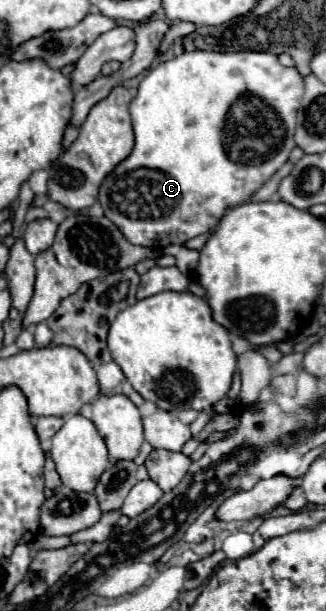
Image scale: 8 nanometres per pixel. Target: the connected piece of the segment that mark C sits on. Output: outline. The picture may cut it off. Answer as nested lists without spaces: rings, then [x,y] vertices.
[[[193,50],[193,52],[183,52],[181,56],[175,56],[167,62],[161,62],[153,70],[145,74],[145,78],[139,84],[139,92],[133,98],[129,110],[131,110],[131,120],[133,120],[133,130],[135,130],[135,148],[125,158],[101,184],[99,190],[99,204],[103,206],[105,216],[117,224],[117,228],[125,234],[125,238],[131,244],[137,246],[149,246],[149,248],[165,248],[169,244],[185,244],[187,240],[215,230],[215,226],[221,222],[225,212],[237,204],[243,204],[249,200],[253,192],[257,192],[289,158],[295,142],[295,116],[297,108],[301,104],[303,96],[303,76],[295,68],[287,68],[279,62],[275,54],[269,52],[205,52],[205,50]]]

